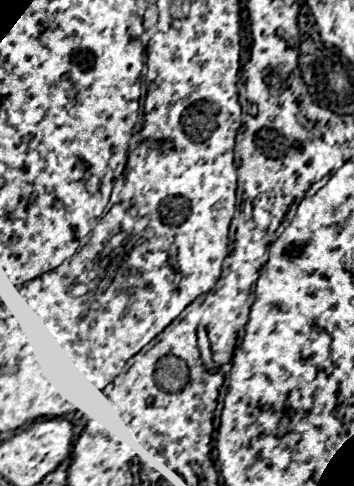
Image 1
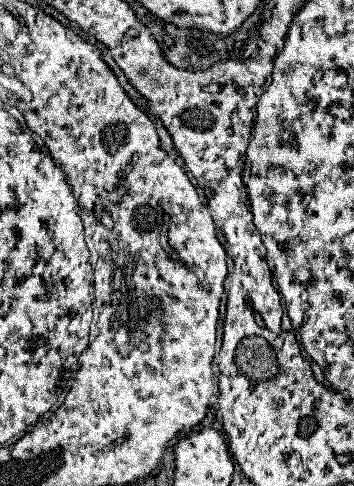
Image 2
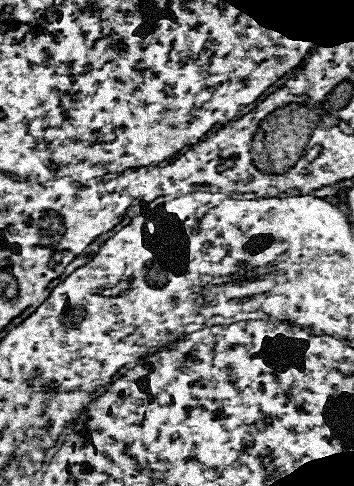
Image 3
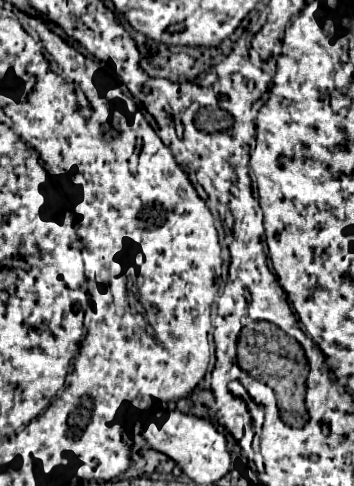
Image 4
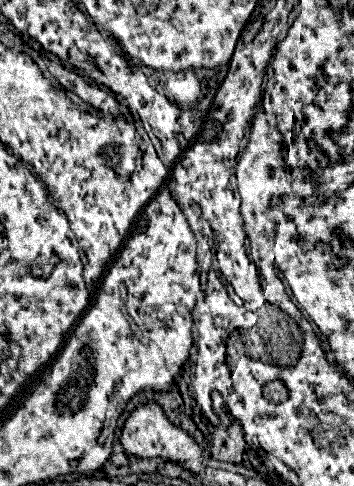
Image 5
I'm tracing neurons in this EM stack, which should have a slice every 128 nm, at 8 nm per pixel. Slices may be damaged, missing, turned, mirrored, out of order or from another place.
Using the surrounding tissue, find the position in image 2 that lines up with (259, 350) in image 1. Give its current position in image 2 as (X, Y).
(298, 290)

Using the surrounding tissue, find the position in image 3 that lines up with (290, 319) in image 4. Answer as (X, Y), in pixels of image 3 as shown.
(239, 122)

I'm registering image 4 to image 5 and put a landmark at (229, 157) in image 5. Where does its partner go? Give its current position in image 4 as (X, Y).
(244, 150)

